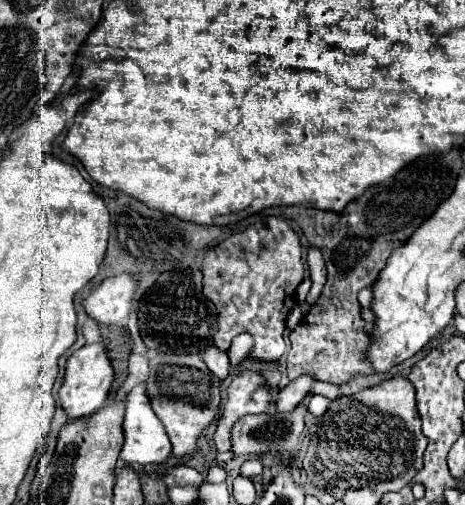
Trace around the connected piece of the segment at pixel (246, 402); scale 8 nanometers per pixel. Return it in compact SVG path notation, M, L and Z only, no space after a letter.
M242 371L228 387L228 399L222 407L214 441L218 451L230 449L230 425L248 413L266 413L272 407L272 389L260 373Z

